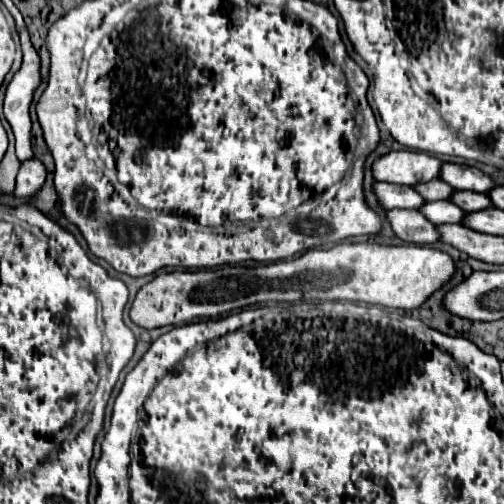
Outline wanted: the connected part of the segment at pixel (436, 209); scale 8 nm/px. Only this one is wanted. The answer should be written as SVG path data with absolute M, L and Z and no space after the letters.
M428 201L420 207L420 213L432 221L434 225L440 223L460 223L464 217L464 211L460 211L460 207L456 207L450 201Z

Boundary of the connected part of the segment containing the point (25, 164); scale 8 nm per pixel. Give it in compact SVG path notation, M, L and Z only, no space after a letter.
M36 157L22 161L20 171L18 171L18 179L16 179L16 189L14 195L16 197L32 197L44 183L46 179L46 169L44 163Z

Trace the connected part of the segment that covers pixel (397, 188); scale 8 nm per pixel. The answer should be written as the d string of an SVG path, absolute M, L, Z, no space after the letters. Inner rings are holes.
M374 181L372 189L374 189L374 195L376 195L378 203L384 209L394 209L394 207L400 207L400 209L418 209L420 203L424 203L424 199L412 187Z

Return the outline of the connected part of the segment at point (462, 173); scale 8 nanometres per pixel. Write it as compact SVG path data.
M442 163L440 179L456 191L470 189L476 193L486 193L486 191L490 191L490 187L494 187L494 183L492 183L492 179L488 179L488 175L484 175L480 169L470 167L470 165Z

